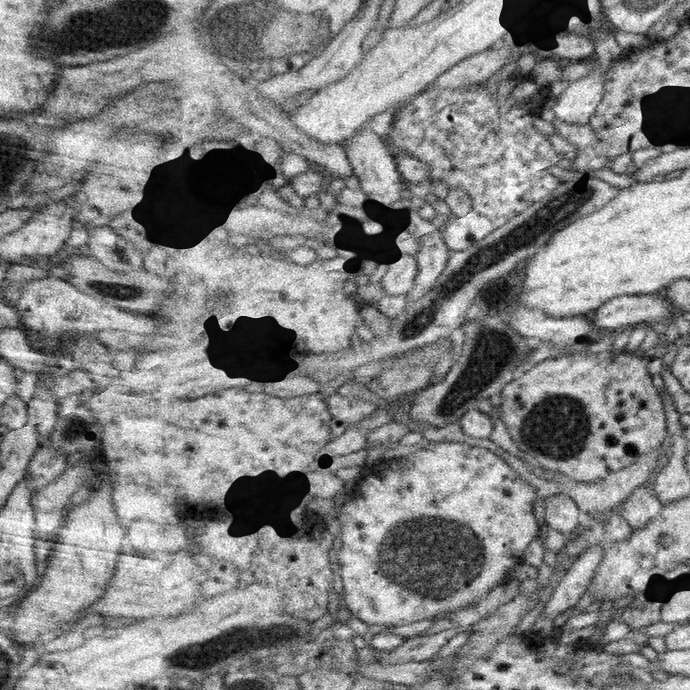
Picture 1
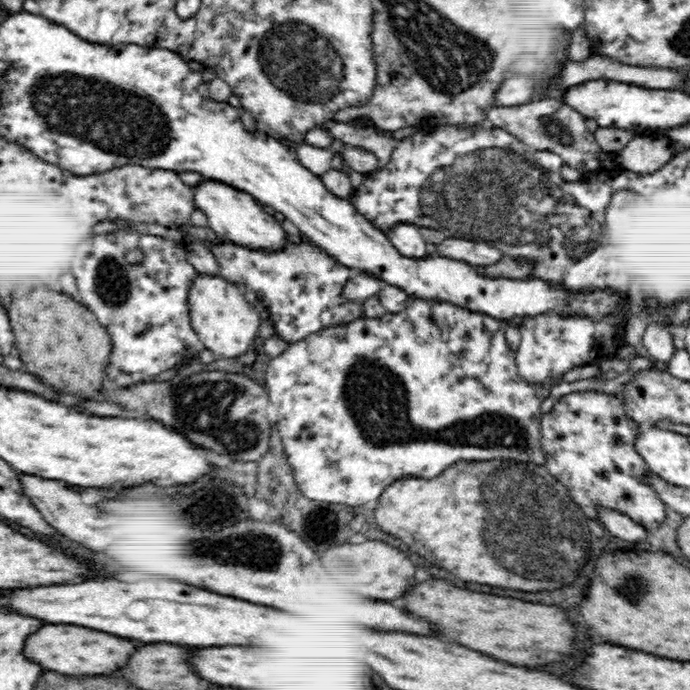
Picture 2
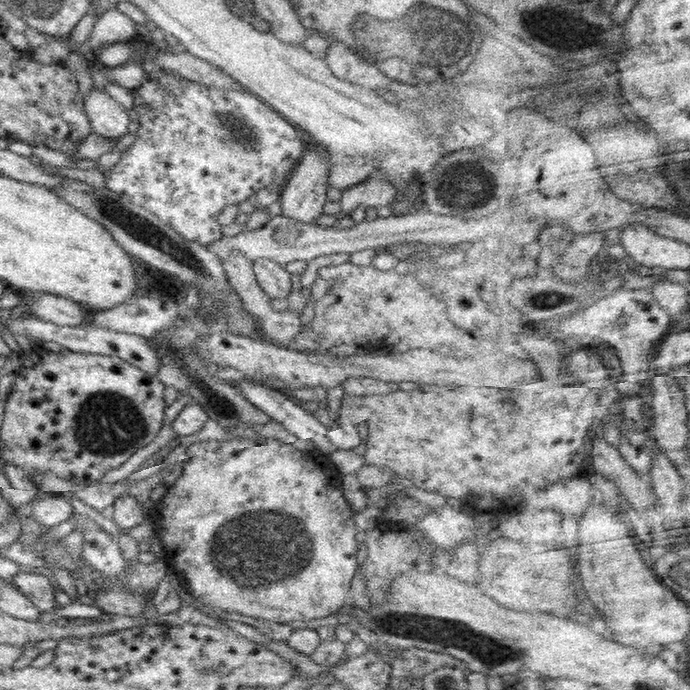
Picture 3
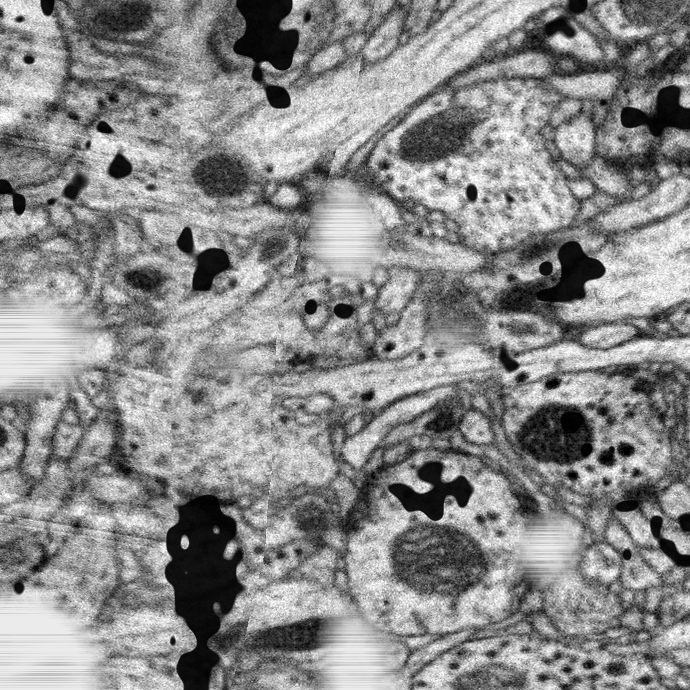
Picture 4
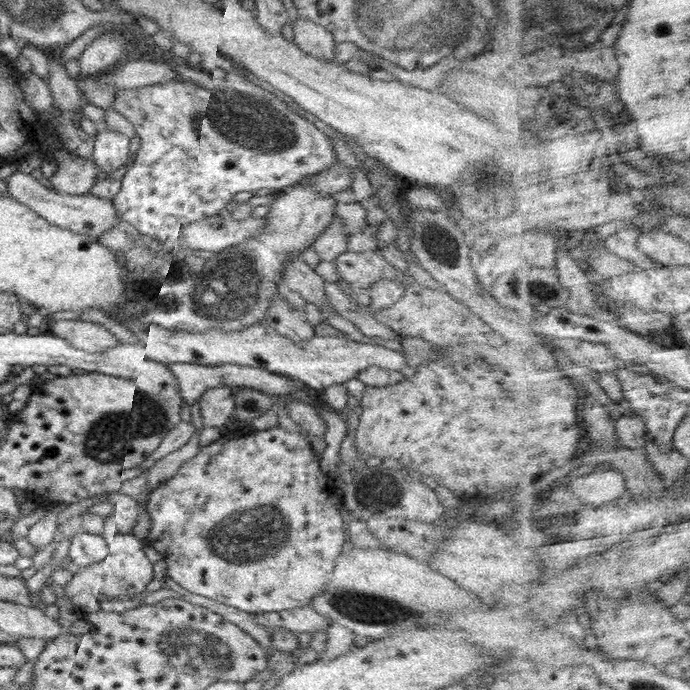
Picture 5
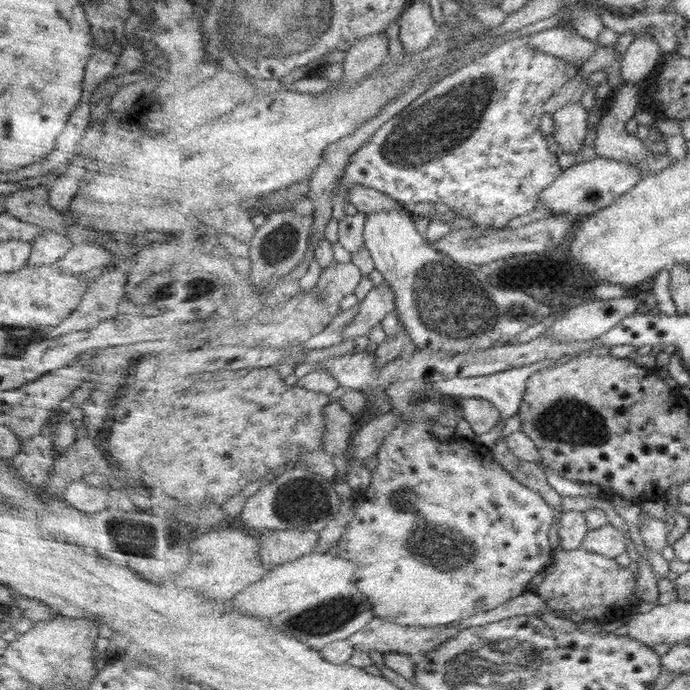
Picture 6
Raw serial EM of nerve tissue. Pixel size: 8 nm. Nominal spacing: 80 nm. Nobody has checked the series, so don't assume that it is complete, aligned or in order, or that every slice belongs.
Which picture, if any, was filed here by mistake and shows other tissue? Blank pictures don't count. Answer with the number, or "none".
2

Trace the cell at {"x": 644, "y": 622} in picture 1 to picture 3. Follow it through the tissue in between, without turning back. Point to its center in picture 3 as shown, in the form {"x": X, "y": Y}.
{"x": 39, "y": 589}

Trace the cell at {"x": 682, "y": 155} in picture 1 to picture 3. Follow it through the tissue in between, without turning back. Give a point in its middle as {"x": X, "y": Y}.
{"x": 20, "y": 169}

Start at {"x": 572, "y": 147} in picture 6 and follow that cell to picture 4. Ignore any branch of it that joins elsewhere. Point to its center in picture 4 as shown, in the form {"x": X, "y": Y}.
{"x": 576, "y": 141}

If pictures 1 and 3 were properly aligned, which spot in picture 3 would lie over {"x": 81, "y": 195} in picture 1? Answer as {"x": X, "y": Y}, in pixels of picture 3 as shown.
{"x": 604, "y": 202}

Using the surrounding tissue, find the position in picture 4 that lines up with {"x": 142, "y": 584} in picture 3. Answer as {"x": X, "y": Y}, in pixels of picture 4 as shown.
{"x": 561, "y": 603}

